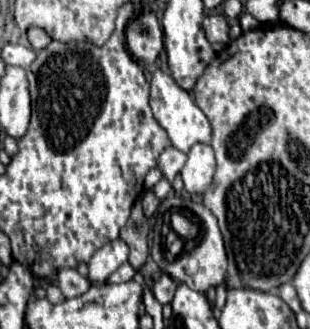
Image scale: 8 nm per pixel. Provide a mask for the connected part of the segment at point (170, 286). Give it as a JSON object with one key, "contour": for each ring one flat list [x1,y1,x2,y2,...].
{"contour":[[163,273,159,277,159,281,153,285,153,295,161,305,165,305,165,303,169,303,173,299,175,289,177,289,177,283,167,273]]}

